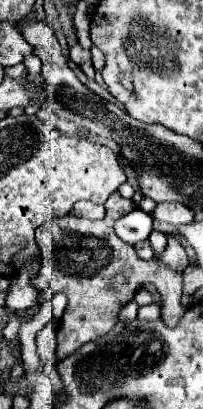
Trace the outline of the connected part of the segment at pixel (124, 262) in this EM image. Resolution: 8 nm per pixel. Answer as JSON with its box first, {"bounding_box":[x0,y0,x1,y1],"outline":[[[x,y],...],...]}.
{"bounding_box":[33,191,185,360],"outline":[[[118,191],[114,192],[105,202],[105,210],[107,214],[103,220],[83,220],[67,214],[45,222],[35,232],[35,240],[43,256],[43,268],[39,276],[33,278],[33,284],[39,290],[49,288],[53,292],[63,292],[69,298],[61,319],[62,326],[59,326],[57,360],[73,354],[73,350],[81,344],[107,334],[119,320],[119,310],[129,304],[135,290],[143,288],[145,284],[153,284],[161,292],[161,310],[165,322],[177,326],[179,318],[185,312],[179,302],[183,292],[181,272],[169,270],[157,256],[153,256],[151,260],[141,260],[135,248],[123,242],[113,230],[113,224],[131,212],[131,200],[123,198]]]}

